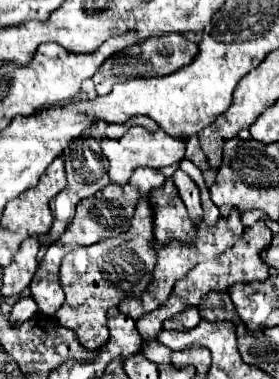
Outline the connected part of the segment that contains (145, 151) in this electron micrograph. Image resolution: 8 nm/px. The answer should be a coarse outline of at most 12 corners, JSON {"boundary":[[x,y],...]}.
{"boundary":[[142,128],[102,146],[112,182],[178,164],[184,140]]}

